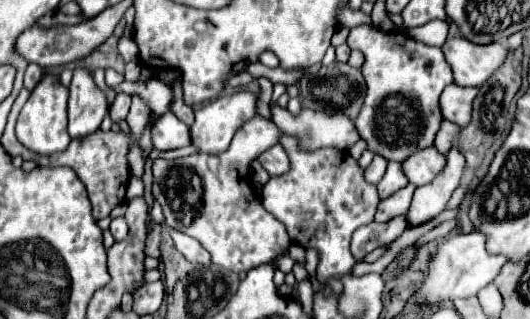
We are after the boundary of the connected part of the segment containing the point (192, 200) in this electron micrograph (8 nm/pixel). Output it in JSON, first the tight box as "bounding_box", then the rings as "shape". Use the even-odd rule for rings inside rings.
{"bounding_box":[153,114,291,272],"shape":[[[255,114],[249,122],[245,122],[245,126],[241,126],[241,130],[237,130],[229,150],[221,154],[211,156],[211,154],[197,152],[197,154],[177,158],[177,160],[163,160],[163,158],[153,160],[153,200],[161,204],[163,214],[165,214],[165,224],[173,230],[179,230],[183,234],[197,238],[203,244],[203,248],[211,254],[213,264],[233,270],[233,272],[247,272],[277,256],[285,256],[291,244],[285,224],[279,222],[273,214],[269,214],[263,208],[261,200],[255,196],[249,184],[251,160],[259,158],[263,150],[269,150],[271,146],[279,144],[283,136],[285,134],[275,126],[273,120]]]}

